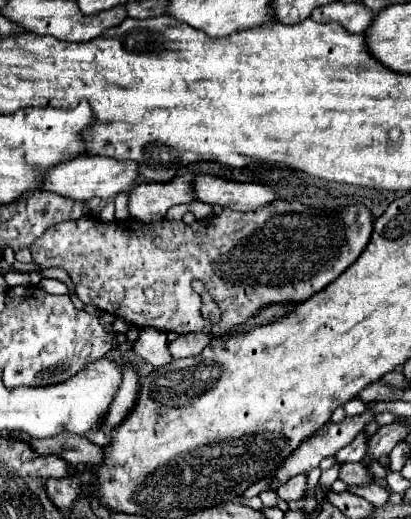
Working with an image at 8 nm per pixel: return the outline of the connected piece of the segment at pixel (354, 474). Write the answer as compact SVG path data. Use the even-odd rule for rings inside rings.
M343 462L339 466L341 466L339 480L343 480L345 484L369 484L369 482L373 482L373 476L363 468L361 462L357 462L357 464Z

